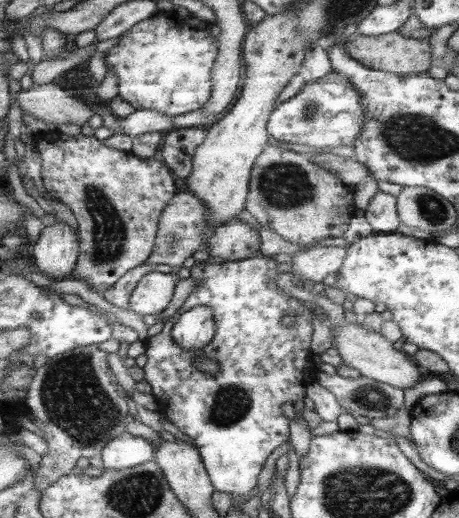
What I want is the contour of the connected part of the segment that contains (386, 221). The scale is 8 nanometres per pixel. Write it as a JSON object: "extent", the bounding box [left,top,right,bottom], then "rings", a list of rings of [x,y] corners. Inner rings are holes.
{"extent":[366,191,403,233],"rings":[[[380,191],[371,198],[366,209],[366,218],[374,229],[373,233],[394,233],[403,224],[397,210],[397,197]]]}

